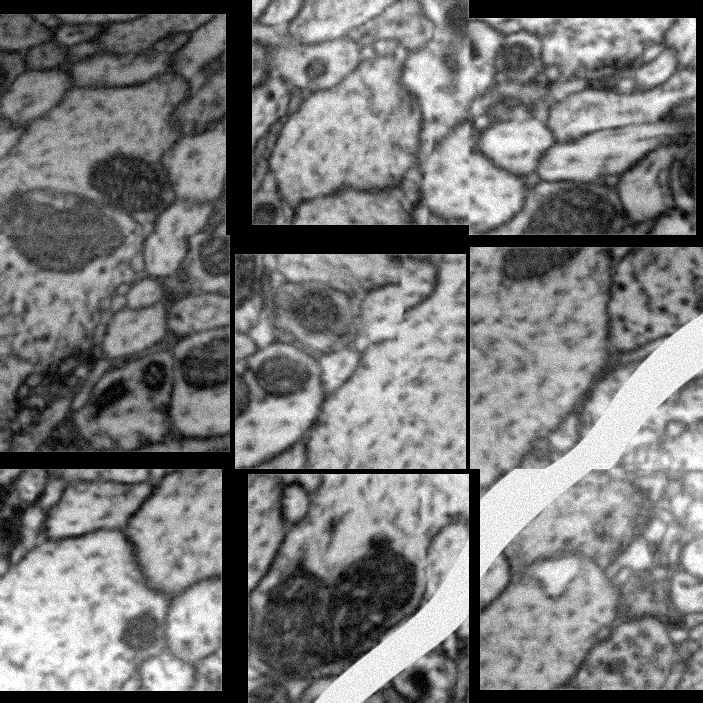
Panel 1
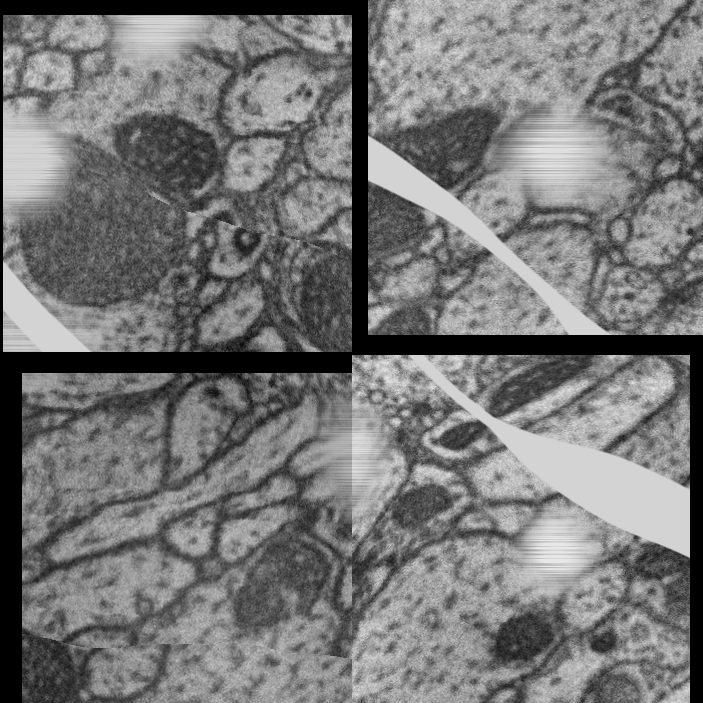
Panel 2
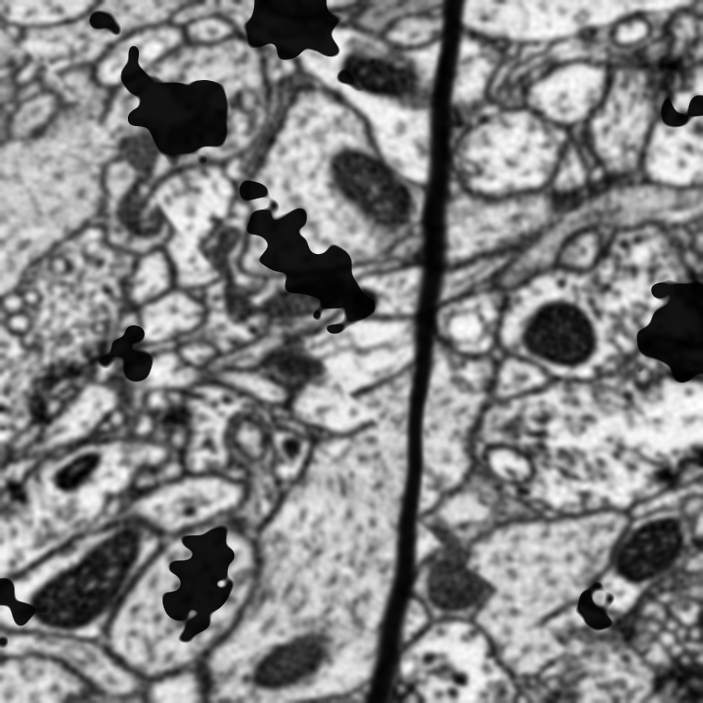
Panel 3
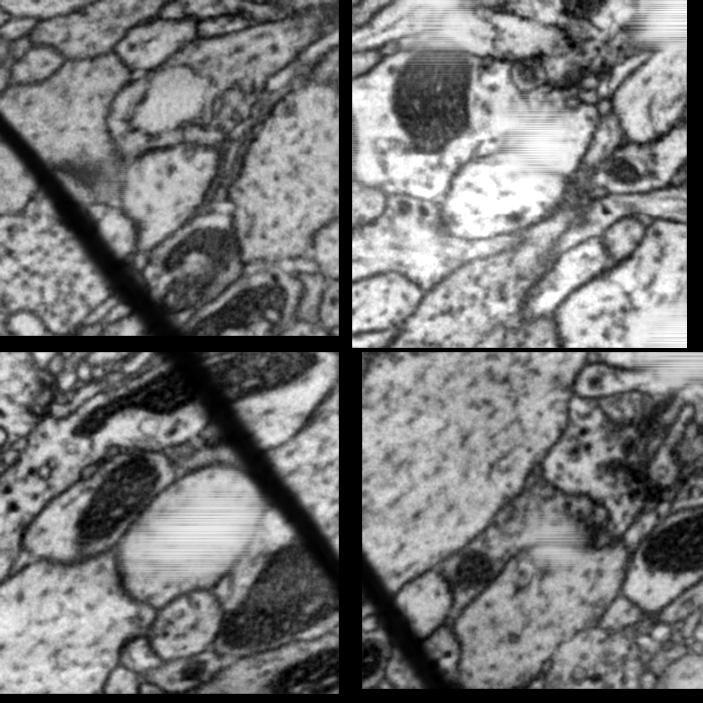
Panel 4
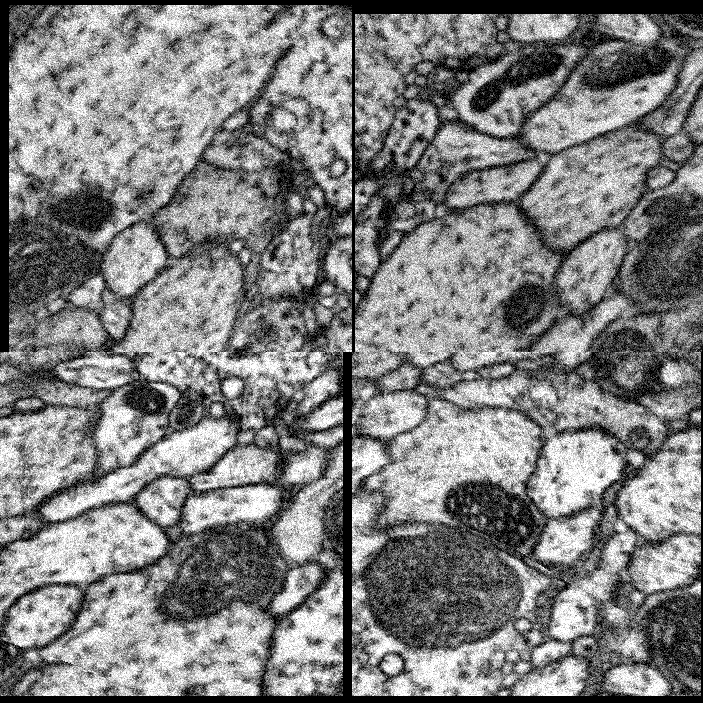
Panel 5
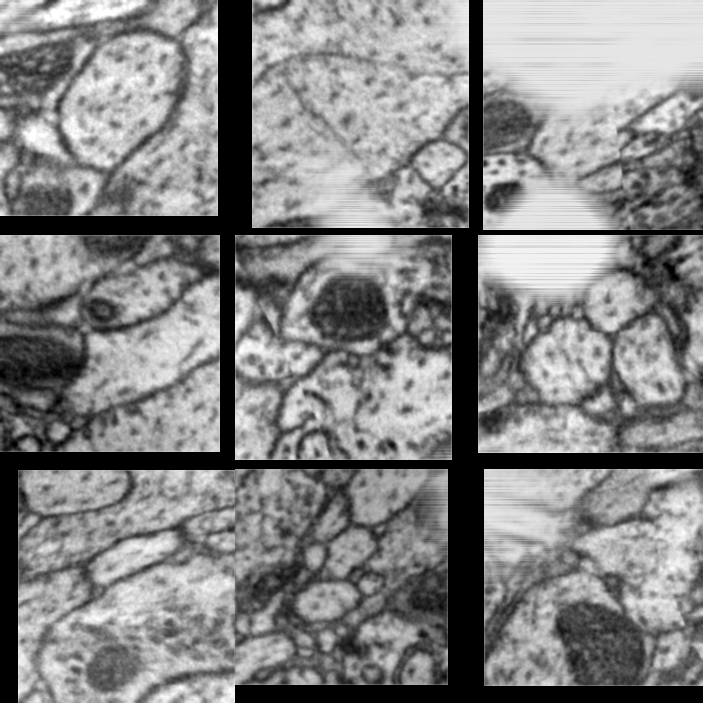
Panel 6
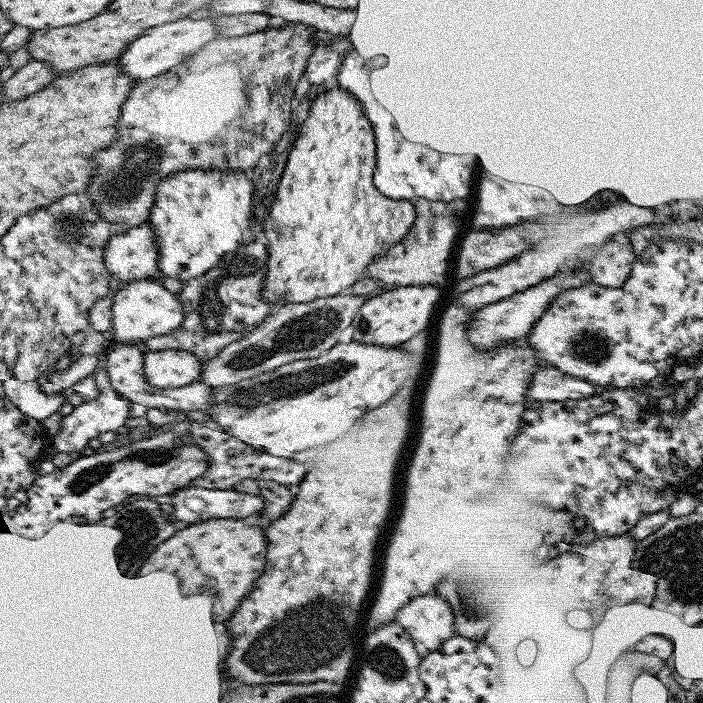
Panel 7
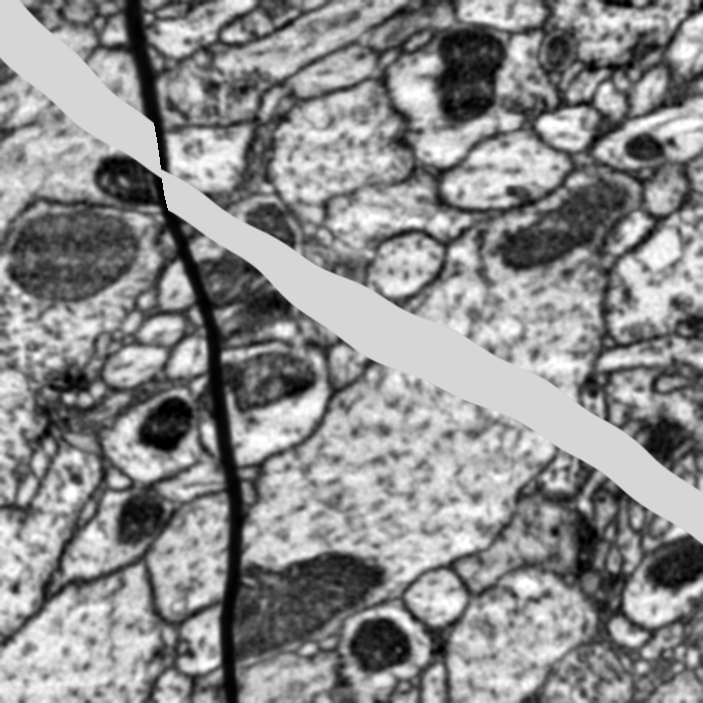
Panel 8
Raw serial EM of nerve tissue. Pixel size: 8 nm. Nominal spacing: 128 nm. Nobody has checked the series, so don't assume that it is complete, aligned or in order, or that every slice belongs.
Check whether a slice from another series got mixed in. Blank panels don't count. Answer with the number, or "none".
none

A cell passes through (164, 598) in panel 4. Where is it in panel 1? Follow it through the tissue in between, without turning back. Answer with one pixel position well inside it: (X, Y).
(202, 523)

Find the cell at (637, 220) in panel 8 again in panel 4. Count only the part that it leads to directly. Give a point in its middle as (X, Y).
(583, 263)

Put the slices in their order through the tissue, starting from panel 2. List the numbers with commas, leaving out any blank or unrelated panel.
2, 5, 1, 8, 4, 7, 3, 6

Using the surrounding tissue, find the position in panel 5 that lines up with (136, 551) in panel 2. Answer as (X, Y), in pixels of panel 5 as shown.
(98, 517)

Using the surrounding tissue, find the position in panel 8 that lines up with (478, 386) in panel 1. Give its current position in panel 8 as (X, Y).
(479, 432)

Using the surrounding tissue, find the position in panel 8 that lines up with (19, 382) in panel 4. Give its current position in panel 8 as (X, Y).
(13, 409)

